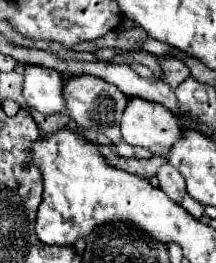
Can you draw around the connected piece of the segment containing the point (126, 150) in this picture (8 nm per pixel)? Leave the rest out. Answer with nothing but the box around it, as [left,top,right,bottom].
[115,141,153,159]

